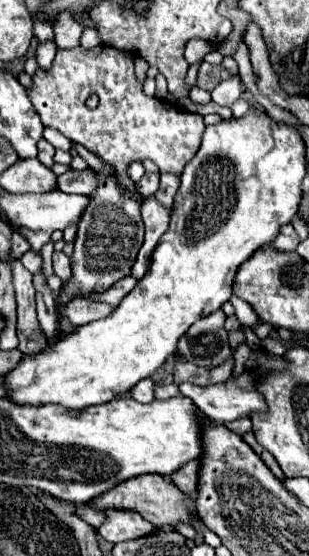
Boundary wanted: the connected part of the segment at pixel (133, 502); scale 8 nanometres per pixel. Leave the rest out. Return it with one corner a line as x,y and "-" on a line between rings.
139,475
129,481
121,481
121,485
115,485
107,493
95,497
89,501
93,509
107,511
107,509
123,509
123,511
137,511
143,519
157,527
175,527
177,523
191,523
197,513
193,511
193,499
189,499
185,493
181,493
171,481
165,481
161,475

